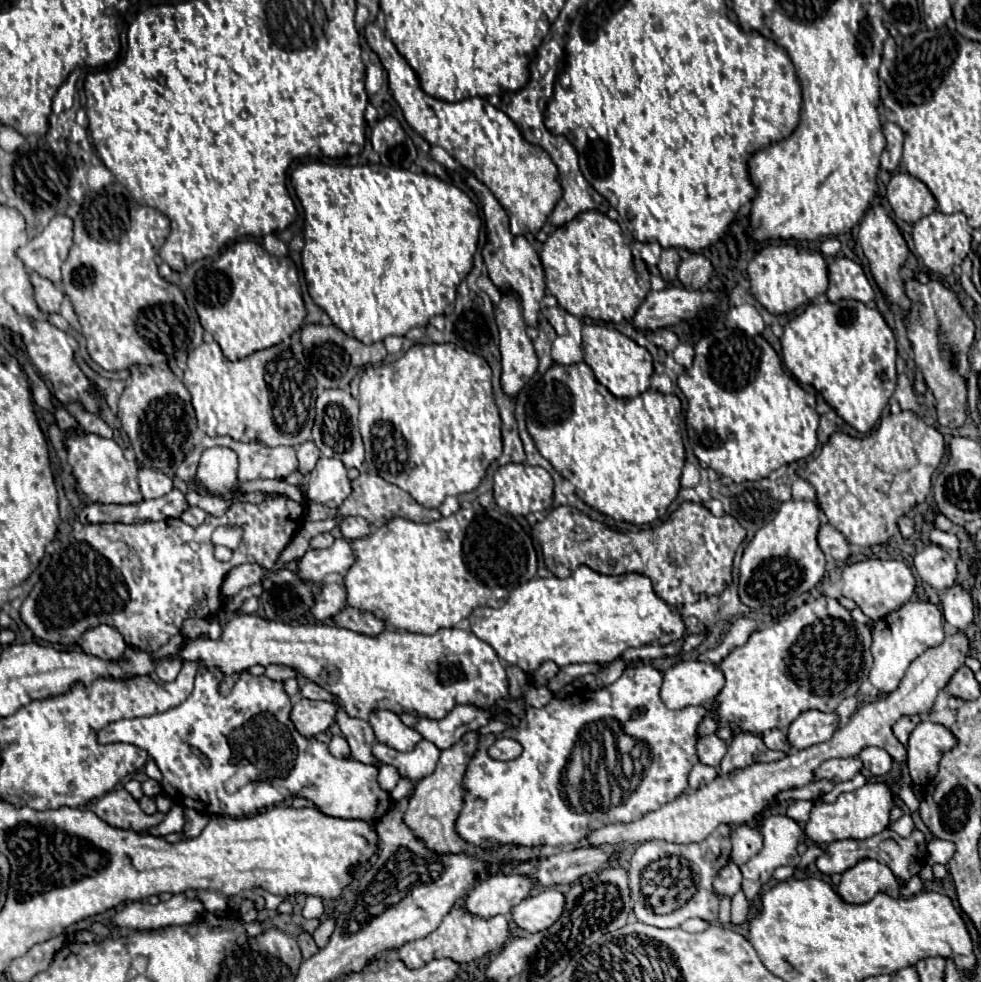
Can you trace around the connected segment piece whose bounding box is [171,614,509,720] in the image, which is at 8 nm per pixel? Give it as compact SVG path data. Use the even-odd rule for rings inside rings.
M235 614L223 624L223 634L217 640L207 636L185 638L175 654L183 662L203 662L207 668L219 668L223 674L241 672L249 666L283 664L335 694L345 706L349 716L369 720L369 714L379 710L393 710L395 714L413 714L427 718L443 718L457 704L475 704L479 708L495 710L497 698L507 696L505 668L489 644L479 640L467 630L441 628L435 634L413 634L405 630L385 630L379 636L359 634L347 628L329 624L281 624L259 618L255 614Z

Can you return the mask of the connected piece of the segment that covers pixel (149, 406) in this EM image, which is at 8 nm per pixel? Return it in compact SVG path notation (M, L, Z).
M131 366L131 378L119 400L119 420L135 450L137 462L155 468L173 478L177 464L193 450L193 434L197 430L191 396L183 382L171 370L155 372L151 366Z

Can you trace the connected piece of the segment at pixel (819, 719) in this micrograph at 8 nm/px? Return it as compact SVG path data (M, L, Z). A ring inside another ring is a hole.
M809 710L809 712L803 712L789 726L787 736L789 736L789 742L793 748L803 750L803 748L809 748L813 744L827 742L837 728L839 728L837 714L825 714L825 712Z

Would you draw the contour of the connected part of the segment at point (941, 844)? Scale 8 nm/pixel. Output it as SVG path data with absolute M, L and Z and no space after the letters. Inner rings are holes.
M933 838L927 844L927 864L947 864L951 860L955 852L955 844L951 840L941 840L941 838Z

